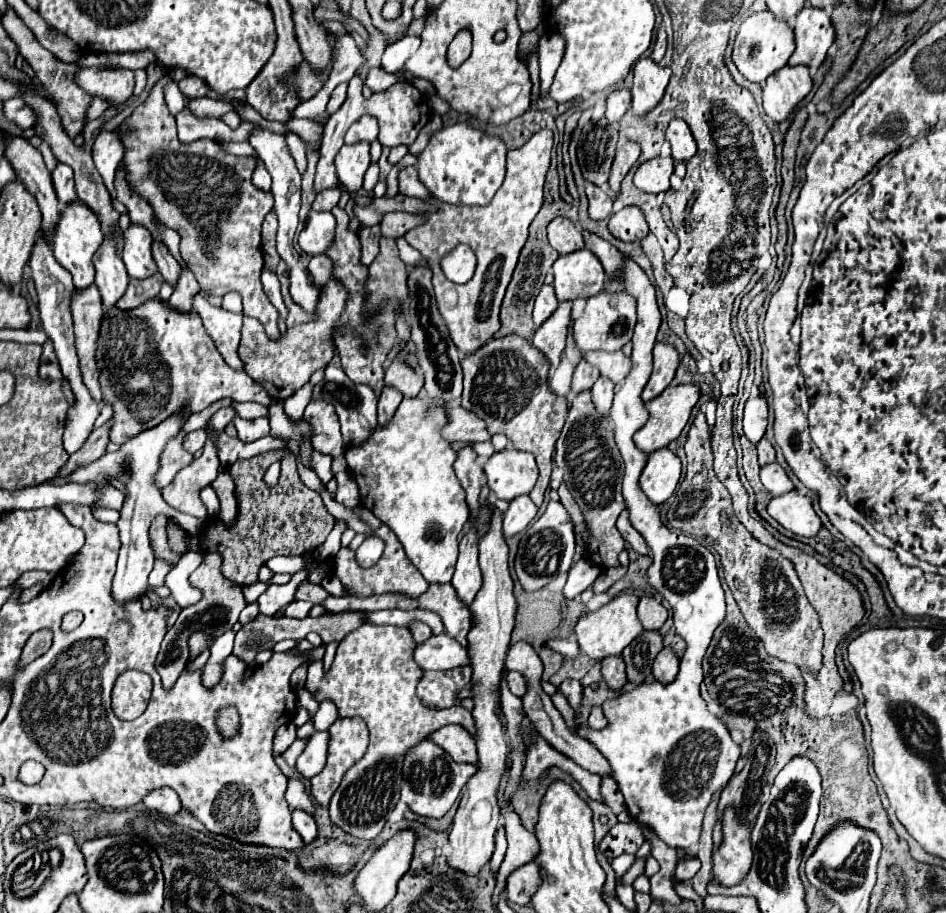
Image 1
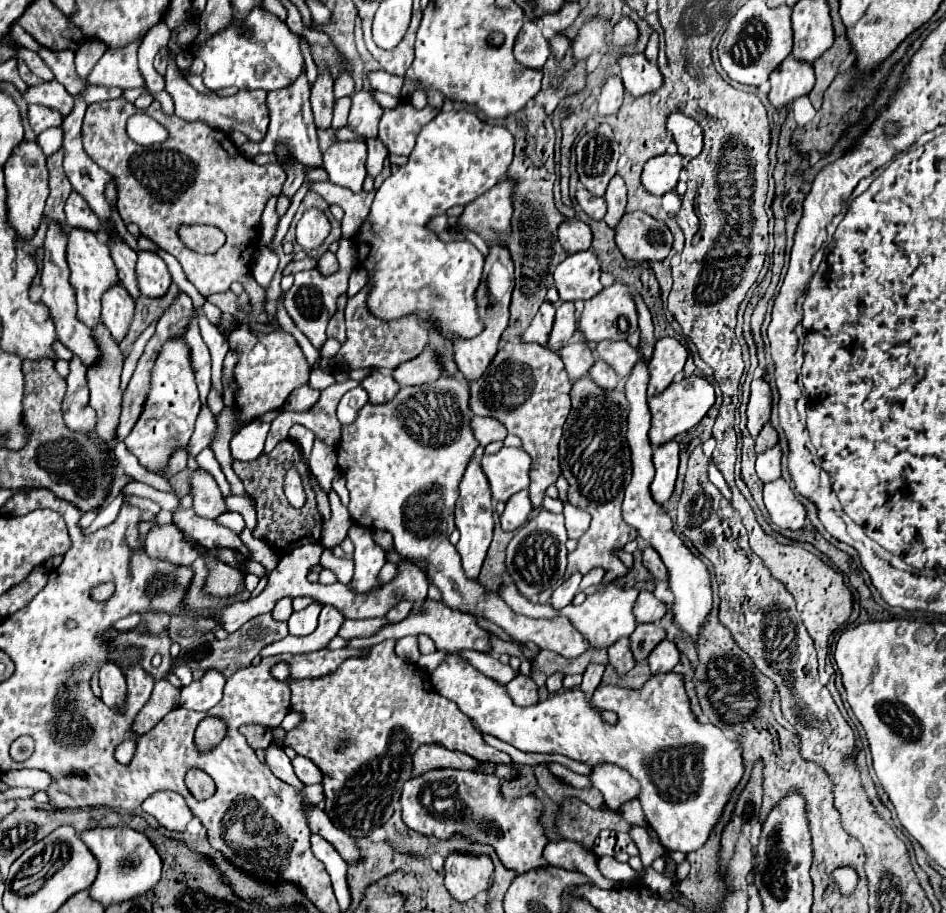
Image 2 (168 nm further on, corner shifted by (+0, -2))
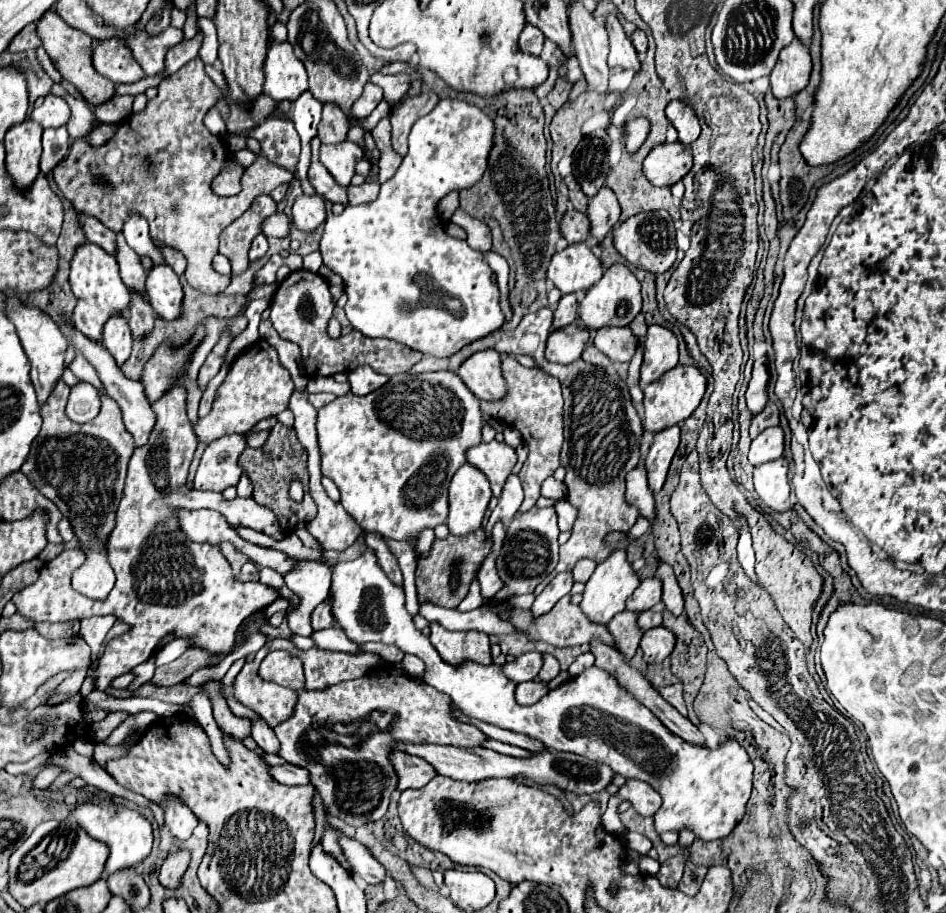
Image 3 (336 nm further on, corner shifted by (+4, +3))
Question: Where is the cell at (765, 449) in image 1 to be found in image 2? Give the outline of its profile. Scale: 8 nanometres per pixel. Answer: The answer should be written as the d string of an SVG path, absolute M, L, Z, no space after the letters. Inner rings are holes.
M767 422L767 424L763 426L763 430L759 432L759 436L755 438L755 452L757 452L757 454L763 454L765 450L773 448L775 444L777 444L777 432L775 432L775 428Z

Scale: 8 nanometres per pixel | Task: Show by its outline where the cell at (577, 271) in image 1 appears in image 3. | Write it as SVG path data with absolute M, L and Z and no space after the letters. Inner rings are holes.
M587 243L567 245L563 251L555 253L547 271L547 279L561 293L575 293L579 289L587 291L601 279L601 275L601 261Z

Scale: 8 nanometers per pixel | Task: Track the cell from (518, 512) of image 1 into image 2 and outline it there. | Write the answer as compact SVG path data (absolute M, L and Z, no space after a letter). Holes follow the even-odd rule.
M521 490L519 494L515 494L515 498L507 500L505 512L501 514L501 528L505 532L513 532L513 530L521 528L529 520L531 510L533 510L533 506L529 500L529 492Z

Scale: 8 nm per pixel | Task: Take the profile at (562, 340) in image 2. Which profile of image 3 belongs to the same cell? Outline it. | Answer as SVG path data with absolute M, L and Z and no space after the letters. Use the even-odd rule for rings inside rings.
M575 293L571 295L563 295L559 301L559 307L555 311L555 319L553 319L553 329L565 327L569 323L573 323L577 319L577 299Z

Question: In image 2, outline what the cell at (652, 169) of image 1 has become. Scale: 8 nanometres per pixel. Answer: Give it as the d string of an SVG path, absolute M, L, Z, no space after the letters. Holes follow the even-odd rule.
M661 154L651 158L641 174L641 184L647 192L655 196L663 196L673 190L679 182L679 172L683 168L683 158L679 154Z

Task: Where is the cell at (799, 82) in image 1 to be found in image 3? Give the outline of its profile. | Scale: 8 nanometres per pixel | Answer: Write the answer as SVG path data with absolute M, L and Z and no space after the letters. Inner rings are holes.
M793 39L791 45L781 49L779 61L771 73L773 95L777 99L785 99L803 91L809 83L809 73L811 73L809 47L799 39Z

